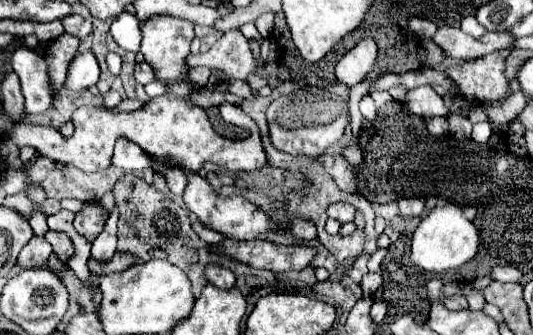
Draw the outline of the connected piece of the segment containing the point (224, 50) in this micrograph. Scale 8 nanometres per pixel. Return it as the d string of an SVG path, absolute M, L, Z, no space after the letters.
M238 29L226 31L222 39L218 39L206 53L187 57L190 67L204 66L208 69L224 71L230 79L248 79L250 73L256 71L256 61L250 51L248 41L242 37Z

